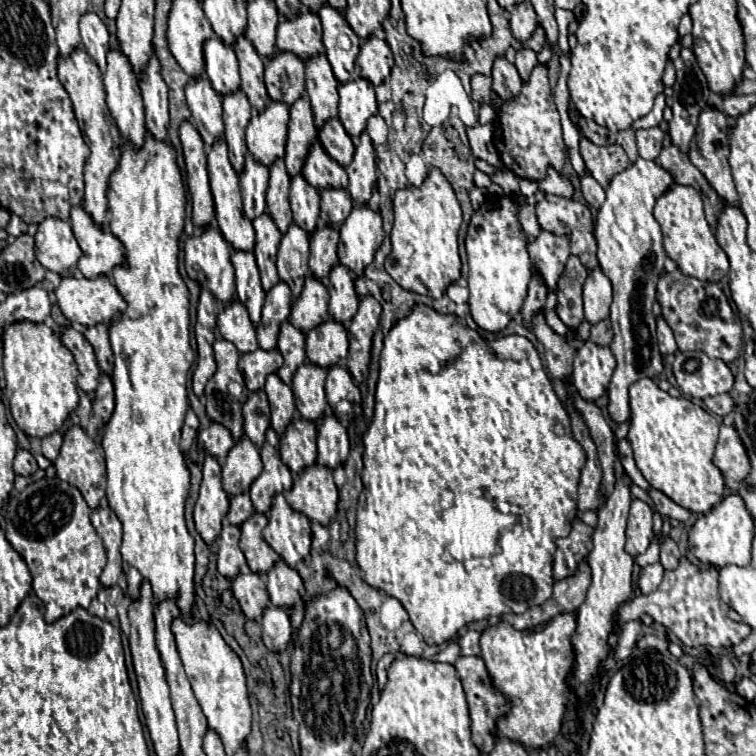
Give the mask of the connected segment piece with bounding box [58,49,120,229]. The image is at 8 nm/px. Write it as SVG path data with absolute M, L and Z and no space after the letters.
M76 49L68 59L58 59L58 79L68 91L76 119L86 135L88 147L90 147L90 157L84 167L84 183L86 183L86 197L84 197L84 211L100 225L100 229L108 229L108 173L116 169L116 161L120 161L120 135L116 131L114 119L110 117L110 111L106 107L106 91L102 83L102 73L98 65L88 57L84 49Z

